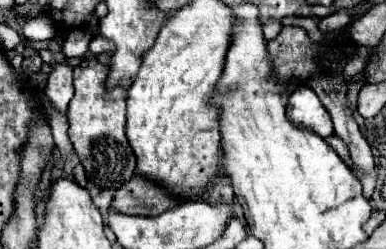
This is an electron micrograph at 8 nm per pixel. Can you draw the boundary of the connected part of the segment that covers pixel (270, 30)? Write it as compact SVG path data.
M270 18L270 20L266 20L266 22L262 24L262 30L264 30L264 36L266 36L268 40L274 40L274 38L280 34L280 30L282 30L282 22Z

